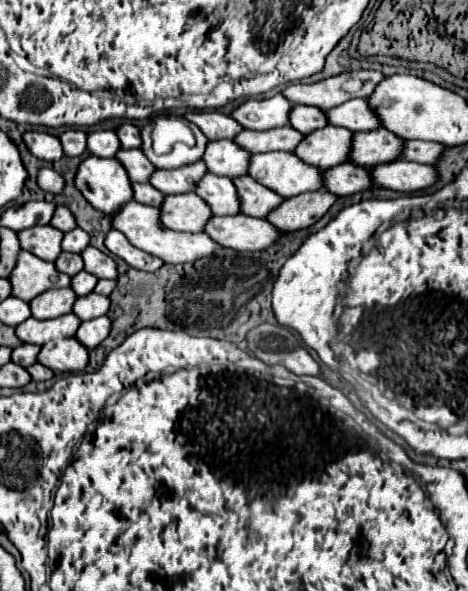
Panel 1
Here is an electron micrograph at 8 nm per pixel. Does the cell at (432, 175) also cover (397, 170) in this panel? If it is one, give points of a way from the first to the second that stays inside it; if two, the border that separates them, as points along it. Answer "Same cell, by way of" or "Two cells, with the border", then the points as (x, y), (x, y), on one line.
Same cell, by way of (415, 167)

